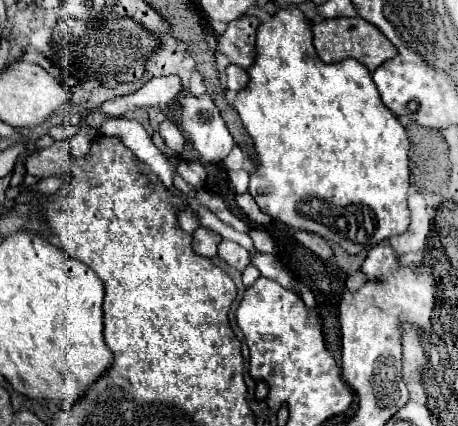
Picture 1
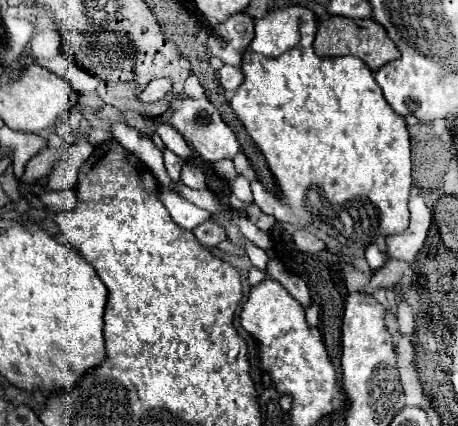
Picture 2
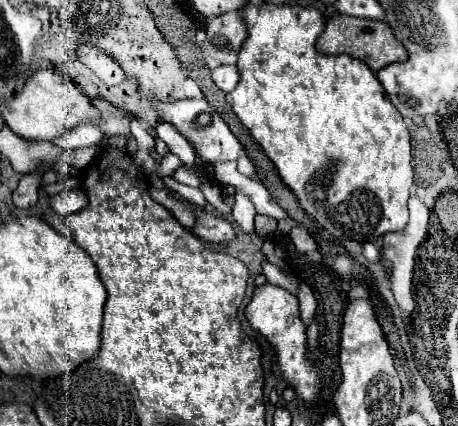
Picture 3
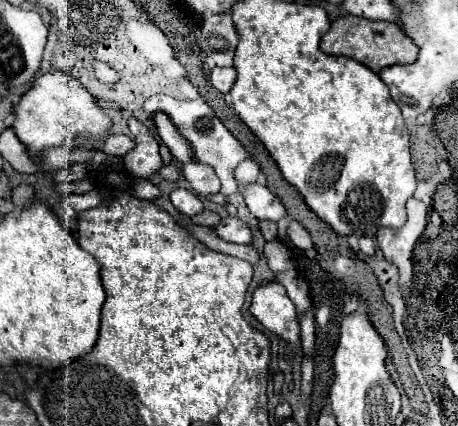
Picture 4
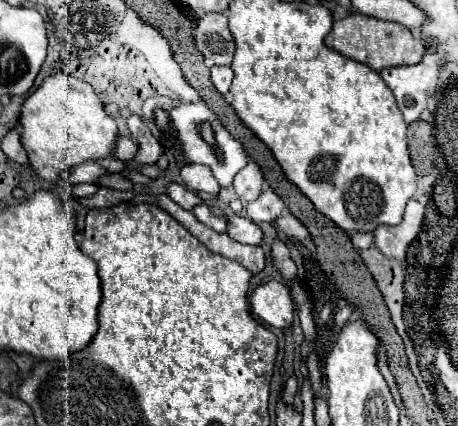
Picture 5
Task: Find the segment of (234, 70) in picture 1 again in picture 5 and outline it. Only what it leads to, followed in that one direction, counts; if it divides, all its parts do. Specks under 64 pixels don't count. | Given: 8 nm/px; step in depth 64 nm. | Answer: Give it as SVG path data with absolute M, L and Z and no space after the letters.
M212 66L210 68L210 74L212 74L212 82L214 82L216 90L220 94L228 94L230 84L232 84L232 78L234 78L232 68L230 66Z

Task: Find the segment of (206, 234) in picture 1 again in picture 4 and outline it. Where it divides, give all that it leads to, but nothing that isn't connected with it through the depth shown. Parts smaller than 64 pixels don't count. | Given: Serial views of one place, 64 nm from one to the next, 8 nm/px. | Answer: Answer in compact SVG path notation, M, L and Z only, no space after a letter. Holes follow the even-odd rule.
M184 188L172 190L170 200L174 208L180 210L182 214L198 214L198 210L202 210L202 202L190 190L184 190ZM224 218L220 220L216 226L212 226L214 234L226 242L234 242L234 244L250 244L252 240L252 232L250 228L240 220L240 218Z

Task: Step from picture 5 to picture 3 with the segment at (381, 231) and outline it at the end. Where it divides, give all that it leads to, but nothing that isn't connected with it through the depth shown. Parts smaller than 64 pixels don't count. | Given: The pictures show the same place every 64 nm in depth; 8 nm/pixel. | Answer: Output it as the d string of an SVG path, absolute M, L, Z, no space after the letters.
M416 196L410 198L408 208L410 208L408 226L402 232L390 232L382 238L384 240L382 254L392 264L392 292L402 308L402 314L410 312L412 306L410 278L414 270L414 258L418 246L426 236L428 218L430 218L430 210Z

